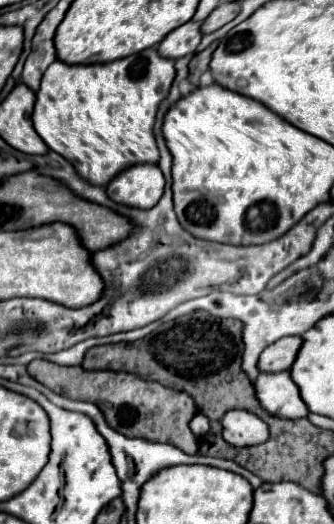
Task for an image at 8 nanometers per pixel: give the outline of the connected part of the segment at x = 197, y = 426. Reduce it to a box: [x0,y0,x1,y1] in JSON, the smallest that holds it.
[190,413,210,437]

